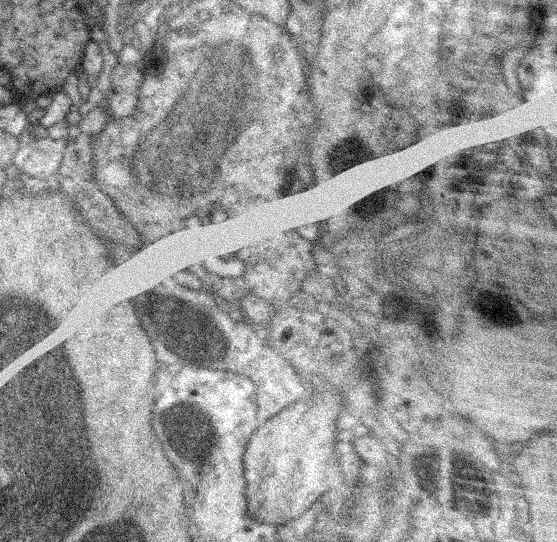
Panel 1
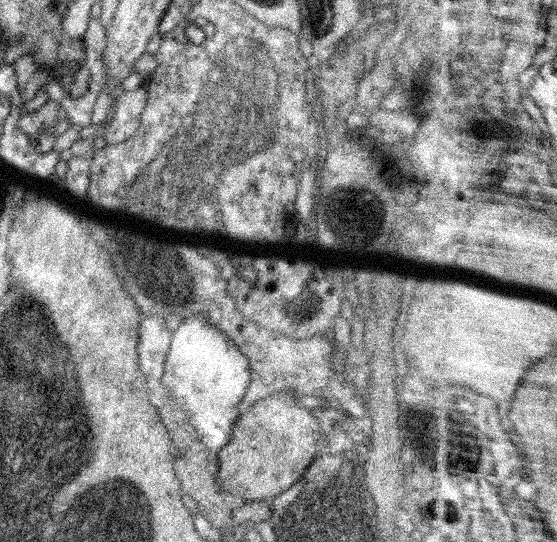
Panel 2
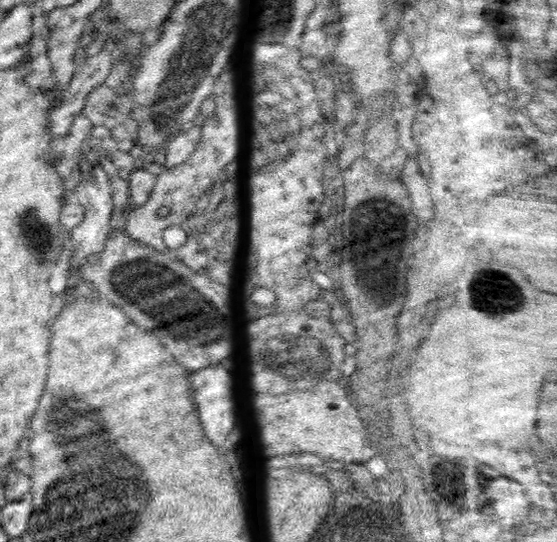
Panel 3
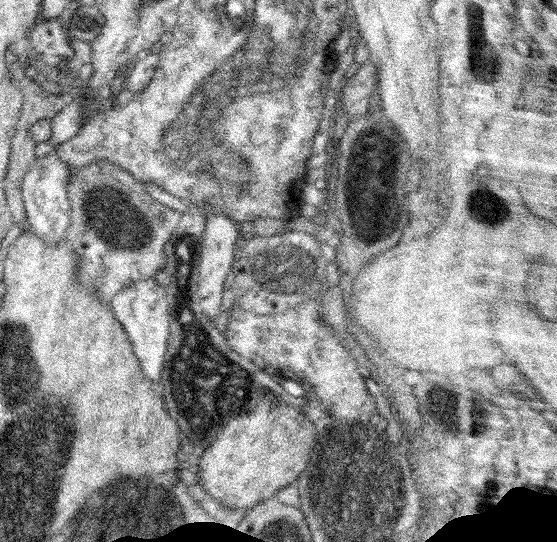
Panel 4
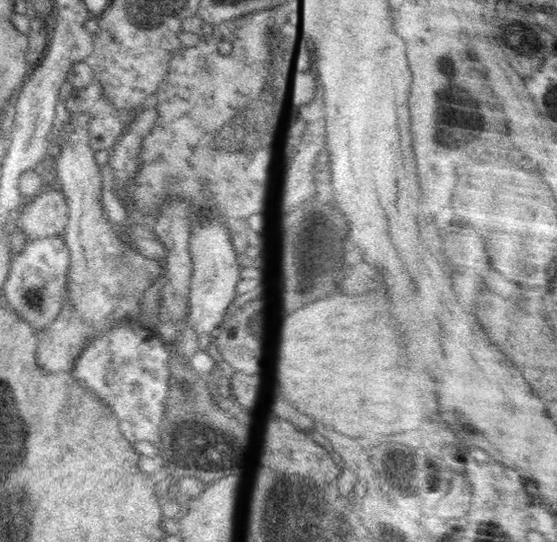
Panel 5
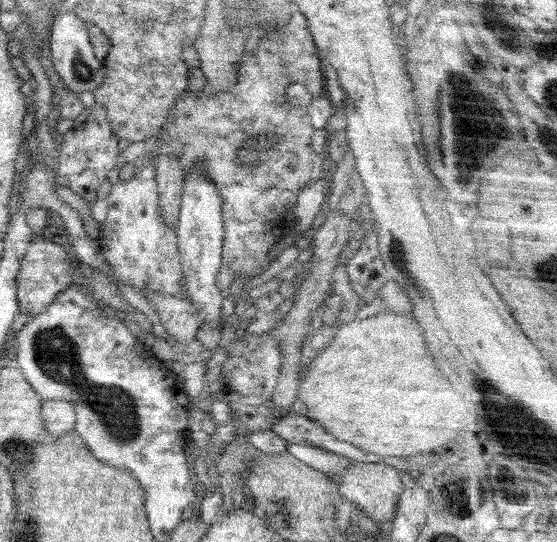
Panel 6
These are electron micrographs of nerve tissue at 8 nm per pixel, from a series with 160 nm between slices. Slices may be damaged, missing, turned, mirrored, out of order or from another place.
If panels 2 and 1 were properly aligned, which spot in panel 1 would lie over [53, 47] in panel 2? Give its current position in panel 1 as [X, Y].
[42, 31]

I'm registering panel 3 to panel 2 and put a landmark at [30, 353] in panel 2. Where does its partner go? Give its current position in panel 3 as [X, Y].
[87, 417]

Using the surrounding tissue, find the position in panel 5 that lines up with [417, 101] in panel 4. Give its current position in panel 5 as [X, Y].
[378, 155]

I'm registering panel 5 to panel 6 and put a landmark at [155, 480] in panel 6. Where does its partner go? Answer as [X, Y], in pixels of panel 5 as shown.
[137, 447]

